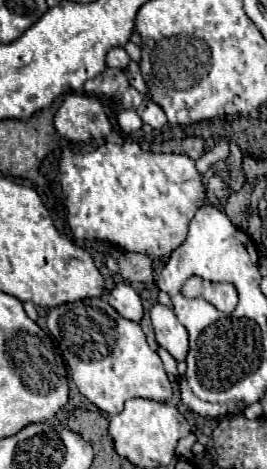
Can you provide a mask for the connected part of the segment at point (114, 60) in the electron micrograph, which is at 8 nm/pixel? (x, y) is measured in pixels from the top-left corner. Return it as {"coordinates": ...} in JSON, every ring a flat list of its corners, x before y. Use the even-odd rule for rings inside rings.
{"coordinates":[[111,48,109,54,107,54,107,66,111,68,121,68,125,70,127,64,129,64,129,54,125,52,125,48]]}

